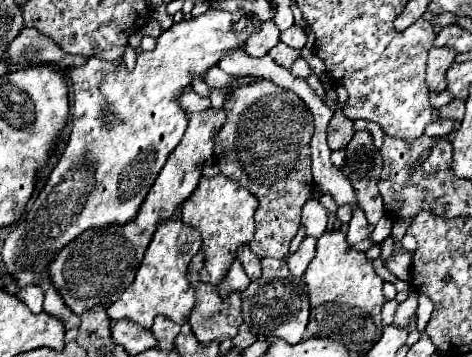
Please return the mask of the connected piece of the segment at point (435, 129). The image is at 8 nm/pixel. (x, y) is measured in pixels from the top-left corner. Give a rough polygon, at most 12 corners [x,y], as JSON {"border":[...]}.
{"border":[[452,119],[428,125],[426,135],[448,137],[456,127]]}

